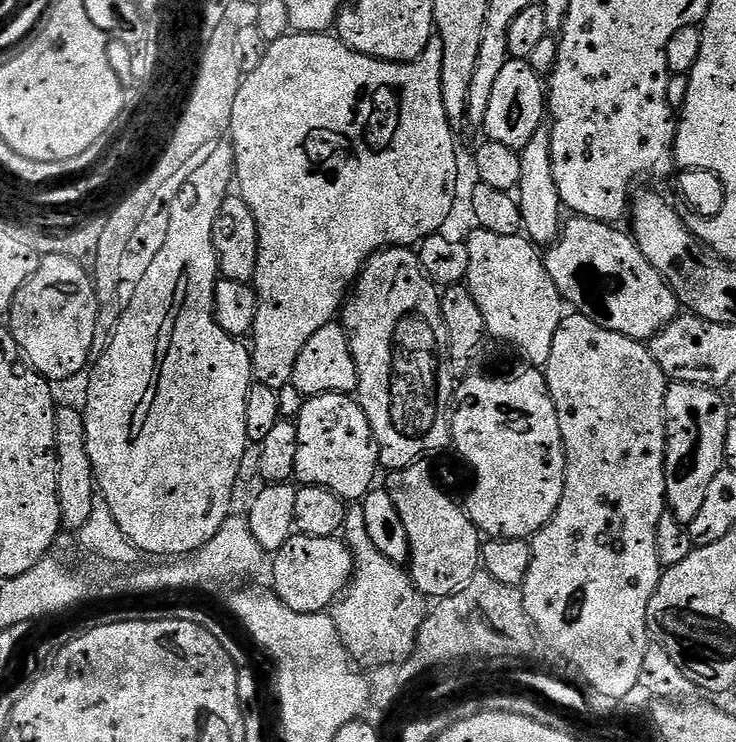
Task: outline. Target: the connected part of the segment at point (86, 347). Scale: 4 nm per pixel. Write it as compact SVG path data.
M41 255L38 270L34 270L32 277L22 286L22 290L18 290L12 303L12 311L6 317L6 324L12 337L18 342L25 361L45 380L49 382L71 380L79 377L79 372L83 373L93 359L92 343L99 313L100 304L96 300L96 286L89 269L78 266L78 262L65 256Z

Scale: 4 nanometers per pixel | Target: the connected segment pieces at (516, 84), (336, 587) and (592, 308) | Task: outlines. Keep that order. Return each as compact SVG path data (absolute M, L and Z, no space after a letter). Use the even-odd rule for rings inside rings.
M509 58L502 75L498 77L498 83L494 85L494 95L490 97L490 107L486 110L483 135L494 142L502 142L502 146L521 150L545 120L545 81L534 71L529 61Z
M293 534L286 546L275 553L270 577L276 597L295 612L323 612L340 599L352 577L352 556L343 539L310 538Z
M573 215L561 227L560 235L543 253L542 259L554 286L558 286L560 295L569 305L572 304L581 316L589 316L598 326L606 330L614 330L623 336L629 336L631 340L641 342L651 341L653 336L658 335L662 329L681 315L680 301L677 300L674 290L646 262L646 254L638 250L635 240L627 231L619 232L619 227L602 220L591 220L585 216Z

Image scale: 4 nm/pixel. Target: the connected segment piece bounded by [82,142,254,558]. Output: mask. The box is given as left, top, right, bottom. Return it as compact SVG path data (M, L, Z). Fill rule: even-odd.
M231 143L219 144L190 174L188 180L179 185L180 193L167 205L168 229L166 230L166 242L162 242L162 250L150 262L150 267L146 269L146 275L142 277L142 282L138 282L138 290L134 290L134 298L130 298L130 306L124 311L124 317L116 327L116 333L112 336L110 346L101 356L95 357L90 371L87 373L88 382L86 389L88 397L82 409L84 421L86 422L86 446L90 450L90 462L96 475L96 486L99 495L110 502L110 510L114 510L114 519L118 526L122 526L122 534L134 542L134 546L140 548L141 553L156 558L179 558L188 556L192 552L197 552L199 548L204 548L214 534L226 522L226 518L231 513L231 495L238 480L238 468L242 463L243 451L246 450L249 441L246 432L246 406L248 391L254 383L254 373L252 371L252 354L247 347L244 348L239 339L228 336L226 330L218 324L215 316L215 296L216 284L221 279L220 263L214 250L214 222L222 210L222 202L230 194L228 187L233 187L236 175L236 155Z

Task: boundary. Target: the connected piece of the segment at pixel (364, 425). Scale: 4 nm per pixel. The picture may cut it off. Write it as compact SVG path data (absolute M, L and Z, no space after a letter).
M321 392L305 399L294 423L298 430L295 479L301 485L322 486L346 502L363 501L377 483L376 472L381 471L381 466L378 442L359 400L343 392Z

